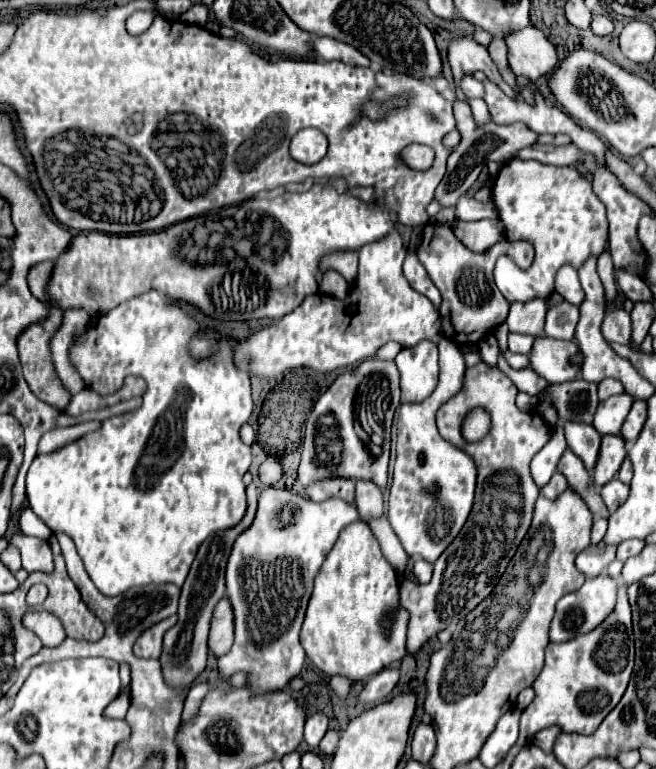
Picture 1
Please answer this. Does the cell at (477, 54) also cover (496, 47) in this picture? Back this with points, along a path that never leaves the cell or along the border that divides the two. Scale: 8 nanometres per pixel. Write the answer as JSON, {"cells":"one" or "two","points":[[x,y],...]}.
{"cells":"two","points":[[488,47],[489,55],[498,65],[504,82],[507,82],[514,90],[519,91]]}

